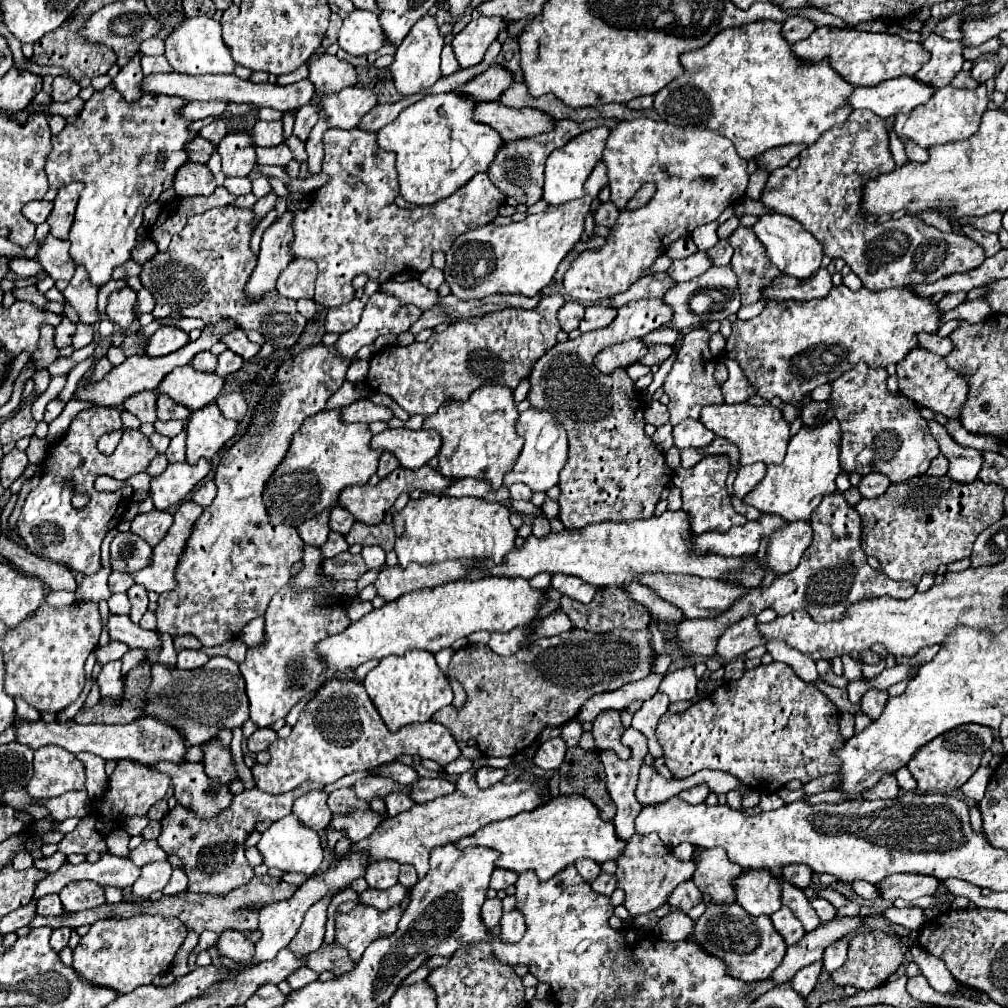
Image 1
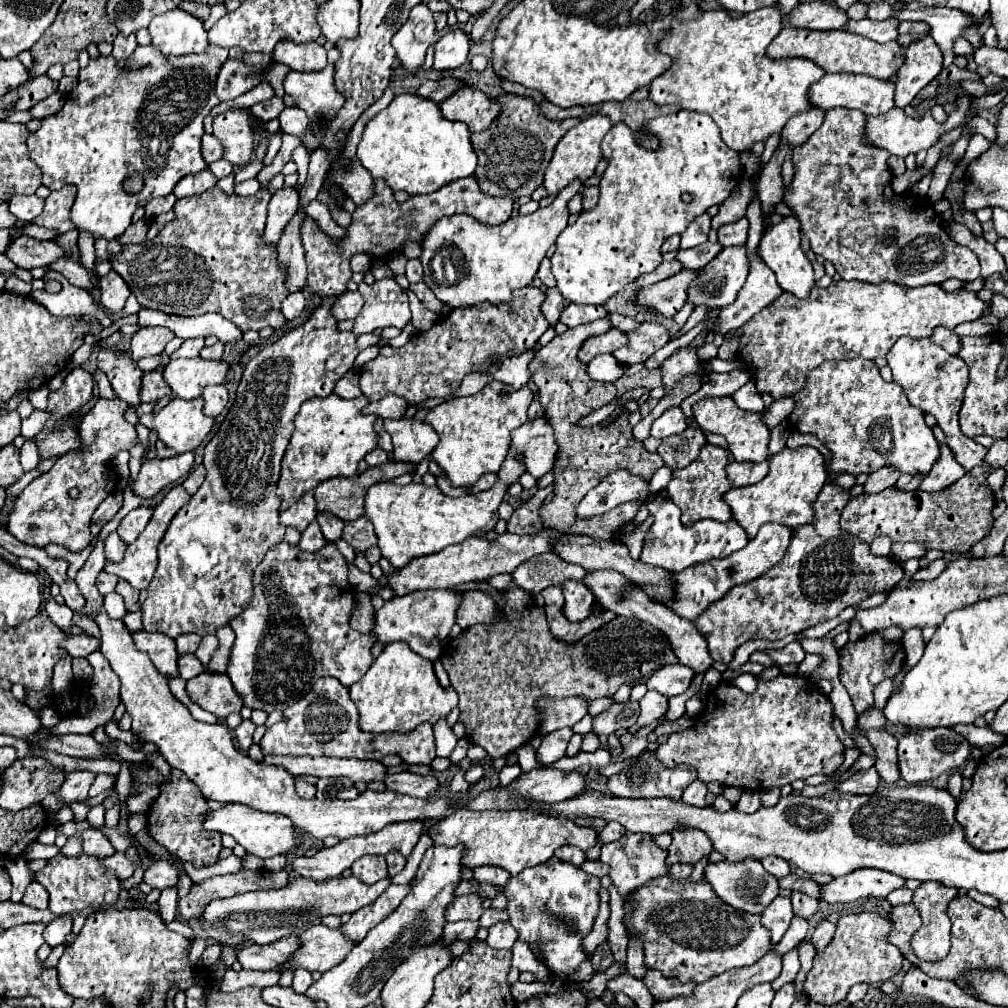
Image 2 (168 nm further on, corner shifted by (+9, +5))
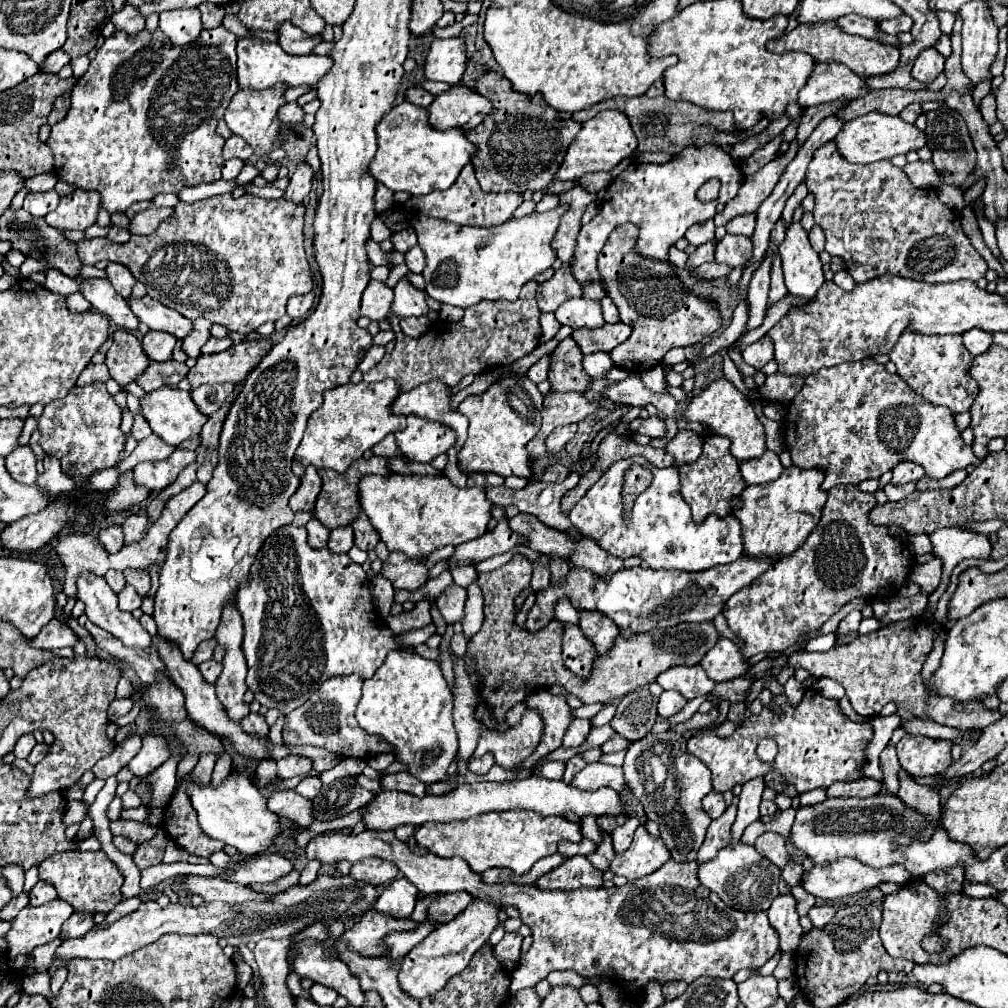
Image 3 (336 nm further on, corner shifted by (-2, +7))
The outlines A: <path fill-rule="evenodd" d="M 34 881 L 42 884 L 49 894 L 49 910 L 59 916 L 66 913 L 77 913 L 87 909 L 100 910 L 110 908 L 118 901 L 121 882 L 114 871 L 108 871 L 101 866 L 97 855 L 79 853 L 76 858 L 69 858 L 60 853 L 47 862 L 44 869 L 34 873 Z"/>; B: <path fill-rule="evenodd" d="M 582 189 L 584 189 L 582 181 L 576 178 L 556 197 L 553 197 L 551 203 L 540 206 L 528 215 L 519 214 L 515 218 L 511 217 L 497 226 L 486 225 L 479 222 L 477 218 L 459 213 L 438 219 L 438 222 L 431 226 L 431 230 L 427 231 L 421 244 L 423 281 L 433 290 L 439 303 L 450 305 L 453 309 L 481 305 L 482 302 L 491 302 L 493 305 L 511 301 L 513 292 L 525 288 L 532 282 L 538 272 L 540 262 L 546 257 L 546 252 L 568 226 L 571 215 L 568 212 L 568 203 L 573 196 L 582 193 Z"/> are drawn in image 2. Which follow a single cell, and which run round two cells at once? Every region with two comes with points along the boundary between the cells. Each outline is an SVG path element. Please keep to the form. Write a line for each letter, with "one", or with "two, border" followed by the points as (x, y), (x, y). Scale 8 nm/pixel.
A: one
B: one

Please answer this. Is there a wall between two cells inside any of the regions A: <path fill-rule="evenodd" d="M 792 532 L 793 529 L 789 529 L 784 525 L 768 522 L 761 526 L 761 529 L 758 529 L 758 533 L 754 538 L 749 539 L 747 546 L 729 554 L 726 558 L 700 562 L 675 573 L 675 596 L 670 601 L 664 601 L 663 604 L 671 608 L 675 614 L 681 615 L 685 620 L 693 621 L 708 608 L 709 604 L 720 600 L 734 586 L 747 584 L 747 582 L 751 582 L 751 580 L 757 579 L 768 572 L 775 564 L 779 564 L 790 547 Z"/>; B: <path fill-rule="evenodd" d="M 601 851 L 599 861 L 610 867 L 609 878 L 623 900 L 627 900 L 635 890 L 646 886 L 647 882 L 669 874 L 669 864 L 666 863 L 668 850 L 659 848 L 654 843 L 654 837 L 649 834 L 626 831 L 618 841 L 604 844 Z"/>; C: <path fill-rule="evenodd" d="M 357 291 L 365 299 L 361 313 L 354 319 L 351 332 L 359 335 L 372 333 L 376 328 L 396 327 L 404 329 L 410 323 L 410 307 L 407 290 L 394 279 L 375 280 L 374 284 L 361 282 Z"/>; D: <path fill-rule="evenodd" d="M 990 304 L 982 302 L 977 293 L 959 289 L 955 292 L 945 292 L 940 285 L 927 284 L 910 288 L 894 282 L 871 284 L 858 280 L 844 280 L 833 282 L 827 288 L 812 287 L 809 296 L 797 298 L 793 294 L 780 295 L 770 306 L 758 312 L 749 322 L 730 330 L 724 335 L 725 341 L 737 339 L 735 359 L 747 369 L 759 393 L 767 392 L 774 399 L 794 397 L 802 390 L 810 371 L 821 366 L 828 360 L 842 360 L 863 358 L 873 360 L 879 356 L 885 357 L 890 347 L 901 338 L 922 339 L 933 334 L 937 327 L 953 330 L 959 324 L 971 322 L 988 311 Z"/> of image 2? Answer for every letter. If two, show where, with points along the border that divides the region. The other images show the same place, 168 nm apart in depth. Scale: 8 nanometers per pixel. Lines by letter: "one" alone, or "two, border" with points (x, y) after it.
A: one
B: one
C: one
D: one

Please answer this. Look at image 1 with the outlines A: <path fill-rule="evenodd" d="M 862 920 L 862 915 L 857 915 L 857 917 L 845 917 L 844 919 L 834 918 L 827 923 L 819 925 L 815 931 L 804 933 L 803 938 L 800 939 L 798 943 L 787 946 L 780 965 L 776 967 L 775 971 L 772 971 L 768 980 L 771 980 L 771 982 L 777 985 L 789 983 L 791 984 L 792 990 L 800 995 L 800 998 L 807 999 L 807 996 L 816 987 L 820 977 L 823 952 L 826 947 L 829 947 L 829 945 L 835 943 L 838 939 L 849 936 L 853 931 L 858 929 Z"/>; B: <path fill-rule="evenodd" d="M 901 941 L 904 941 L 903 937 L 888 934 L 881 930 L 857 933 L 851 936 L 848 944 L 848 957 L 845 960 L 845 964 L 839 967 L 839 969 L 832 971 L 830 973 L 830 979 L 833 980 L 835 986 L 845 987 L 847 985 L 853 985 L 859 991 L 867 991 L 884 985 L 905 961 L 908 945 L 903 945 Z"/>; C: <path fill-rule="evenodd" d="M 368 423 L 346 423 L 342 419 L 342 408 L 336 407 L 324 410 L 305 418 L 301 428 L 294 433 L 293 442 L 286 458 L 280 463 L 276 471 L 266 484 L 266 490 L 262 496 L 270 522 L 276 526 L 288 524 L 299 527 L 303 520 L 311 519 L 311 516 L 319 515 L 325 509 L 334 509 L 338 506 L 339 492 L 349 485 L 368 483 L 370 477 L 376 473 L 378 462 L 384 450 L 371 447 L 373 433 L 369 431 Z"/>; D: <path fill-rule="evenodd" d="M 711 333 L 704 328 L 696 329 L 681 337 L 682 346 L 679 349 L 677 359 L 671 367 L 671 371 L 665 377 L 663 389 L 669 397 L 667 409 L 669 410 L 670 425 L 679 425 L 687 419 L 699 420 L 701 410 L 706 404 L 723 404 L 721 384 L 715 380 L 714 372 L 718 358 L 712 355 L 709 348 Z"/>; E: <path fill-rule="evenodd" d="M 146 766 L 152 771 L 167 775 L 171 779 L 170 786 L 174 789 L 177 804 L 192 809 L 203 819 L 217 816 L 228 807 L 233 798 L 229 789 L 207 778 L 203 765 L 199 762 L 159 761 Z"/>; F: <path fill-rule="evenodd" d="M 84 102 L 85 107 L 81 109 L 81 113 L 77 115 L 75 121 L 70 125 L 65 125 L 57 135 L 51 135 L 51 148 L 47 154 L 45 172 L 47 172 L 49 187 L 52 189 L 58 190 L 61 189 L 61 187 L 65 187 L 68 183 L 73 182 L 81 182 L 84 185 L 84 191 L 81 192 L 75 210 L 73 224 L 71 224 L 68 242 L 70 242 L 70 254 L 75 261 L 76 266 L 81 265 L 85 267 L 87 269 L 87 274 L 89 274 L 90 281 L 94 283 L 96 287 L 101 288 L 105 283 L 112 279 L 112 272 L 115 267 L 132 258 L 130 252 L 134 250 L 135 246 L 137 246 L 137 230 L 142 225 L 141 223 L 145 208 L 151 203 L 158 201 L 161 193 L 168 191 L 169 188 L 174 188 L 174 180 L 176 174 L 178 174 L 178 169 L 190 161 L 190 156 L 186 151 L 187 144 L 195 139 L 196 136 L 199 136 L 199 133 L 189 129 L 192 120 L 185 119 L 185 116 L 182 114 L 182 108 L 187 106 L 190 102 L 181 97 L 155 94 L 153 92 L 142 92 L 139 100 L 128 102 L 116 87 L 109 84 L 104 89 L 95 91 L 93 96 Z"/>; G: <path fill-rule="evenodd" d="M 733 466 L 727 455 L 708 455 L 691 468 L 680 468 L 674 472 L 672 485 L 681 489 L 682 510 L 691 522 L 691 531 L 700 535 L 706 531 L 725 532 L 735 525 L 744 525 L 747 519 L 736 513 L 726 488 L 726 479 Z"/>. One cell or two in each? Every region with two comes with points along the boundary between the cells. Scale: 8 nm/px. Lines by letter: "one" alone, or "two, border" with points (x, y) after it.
A: two, border (821, 961), (812, 962), (804, 966), (788, 982)
B: one
C: one
D: one
E: one
F: one
G: one

